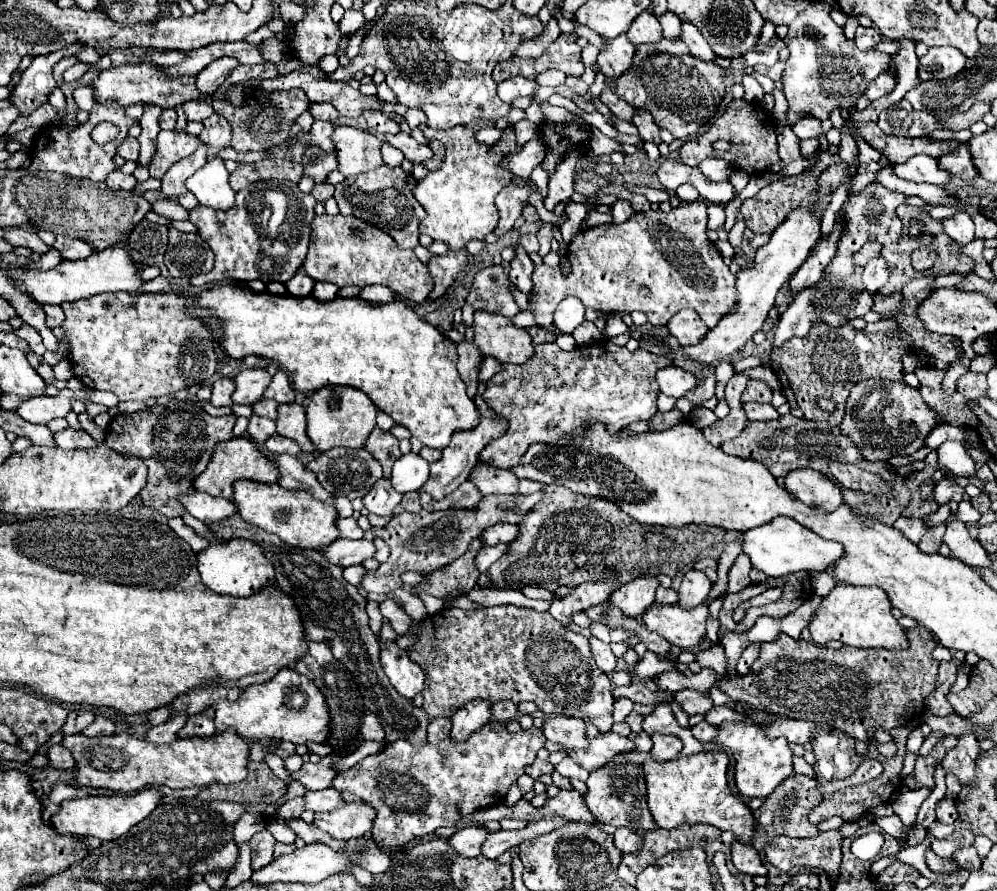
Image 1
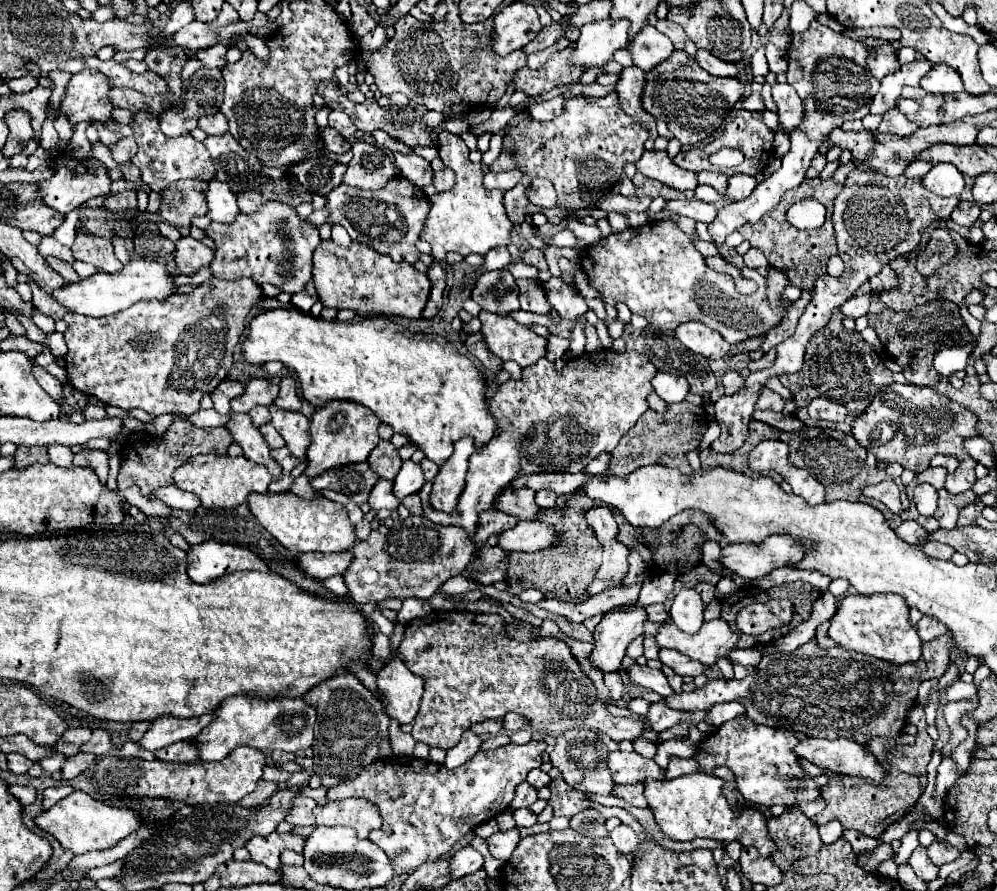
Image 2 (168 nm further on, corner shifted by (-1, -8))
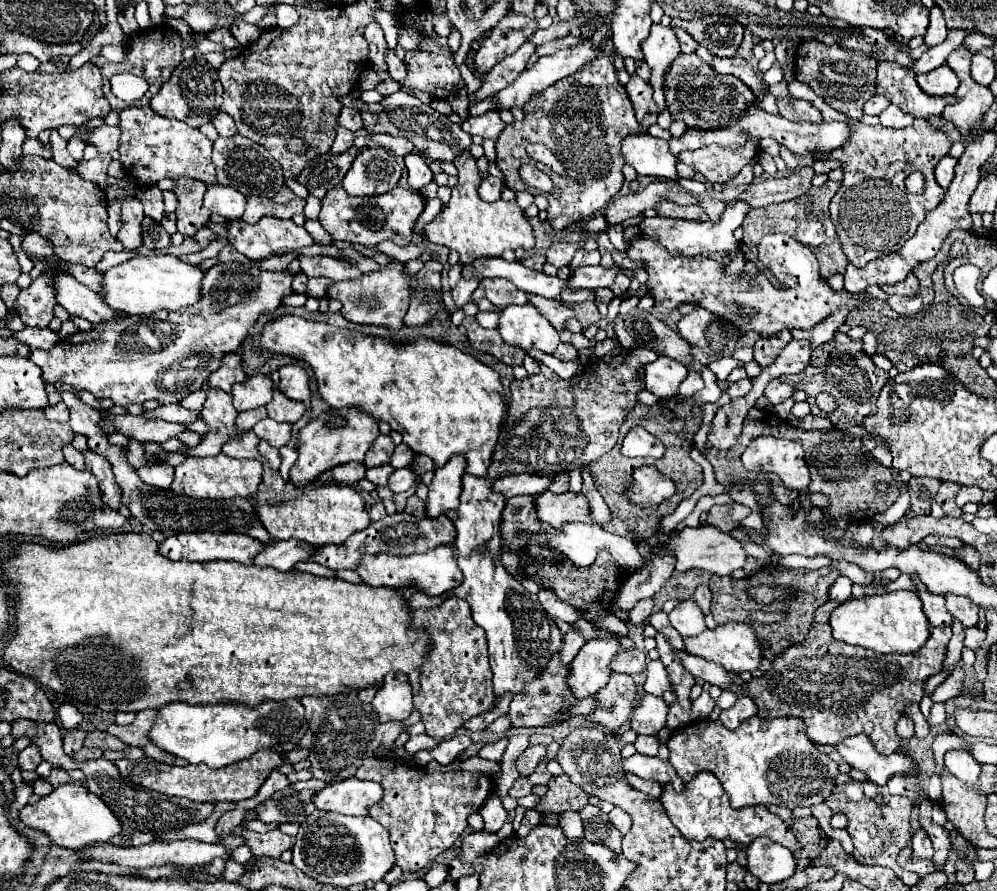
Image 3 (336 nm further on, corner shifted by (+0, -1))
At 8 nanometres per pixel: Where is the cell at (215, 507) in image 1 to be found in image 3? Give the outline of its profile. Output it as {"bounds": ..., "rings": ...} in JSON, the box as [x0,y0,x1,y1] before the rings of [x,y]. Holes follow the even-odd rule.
{"bounds":[137,463,171,489],"rings":[[[147,463],[137,473],[145,485],[151,485],[157,489],[169,489],[171,487],[171,467],[169,465]],[[157,467],[163,467],[163,469],[157,469]]]}

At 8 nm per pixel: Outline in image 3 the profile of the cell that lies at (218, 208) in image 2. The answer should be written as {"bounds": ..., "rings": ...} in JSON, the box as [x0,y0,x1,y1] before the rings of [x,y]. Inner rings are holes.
{"bounds":[205,185,245,219],"rings":[[[209,185],[205,193],[205,207],[225,219],[241,219],[245,209],[245,197],[237,189],[225,185]]]}

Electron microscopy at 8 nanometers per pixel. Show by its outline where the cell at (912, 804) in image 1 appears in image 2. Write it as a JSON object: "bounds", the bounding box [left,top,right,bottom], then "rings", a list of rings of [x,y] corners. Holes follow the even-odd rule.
{"bounds":[934,756,962,802],"rings":[[[942,756],[942,762],[938,766],[938,776],[936,776],[936,790],[934,790],[934,800],[936,802],[944,802],[946,792],[950,790],[950,786],[960,778],[962,774],[958,772],[956,762],[950,756]]]}

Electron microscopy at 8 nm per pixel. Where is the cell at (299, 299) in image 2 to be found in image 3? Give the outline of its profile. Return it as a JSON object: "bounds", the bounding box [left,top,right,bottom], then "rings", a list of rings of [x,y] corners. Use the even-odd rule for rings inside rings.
{"bounds":[305,277,333,299],"rings":[[[309,277],[309,281],[307,281],[307,293],[305,293],[305,295],[319,299],[319,297],[325,295],[325,289],[327,289],[331,283],[333,283],[333,281],[327,279],[327,277]]]}

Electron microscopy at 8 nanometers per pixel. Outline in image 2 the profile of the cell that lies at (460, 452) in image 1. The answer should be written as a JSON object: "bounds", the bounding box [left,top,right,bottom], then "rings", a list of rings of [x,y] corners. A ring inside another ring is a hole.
{"bounds":[430,438,476,514],"rings":[[[464,438],[462,442],[454,444],[454,454],[440,468],[440,472],[432,482],[430,502],[436,510],[450,514],[454,510],[454,504],[458,504],[458,496],[462,494],[464,478],[468,470],[468,458],[472,452],[476,452],[476,448],[470,438]]]}

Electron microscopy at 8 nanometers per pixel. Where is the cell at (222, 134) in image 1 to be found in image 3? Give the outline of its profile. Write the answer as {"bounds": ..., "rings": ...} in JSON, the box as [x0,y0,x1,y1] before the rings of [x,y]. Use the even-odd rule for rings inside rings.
{"bounds":[213,137,285,197],"rings":[[[219,137],[213,143],[213,163],[217,165],[217,183],[229,185],[243,195],[273,197],[273,193],[279,193],[283,187],[285,177],[281,167],[277,167],[277,161],[269,155],[265,147],[247,137]]]}

